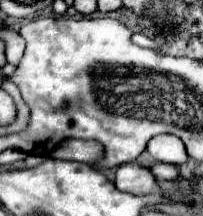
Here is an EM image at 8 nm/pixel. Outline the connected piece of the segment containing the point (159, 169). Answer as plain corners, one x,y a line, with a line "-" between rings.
158,163
150,168
151,172
158,177
170,181
180,181
180,175
177,168
172,164

